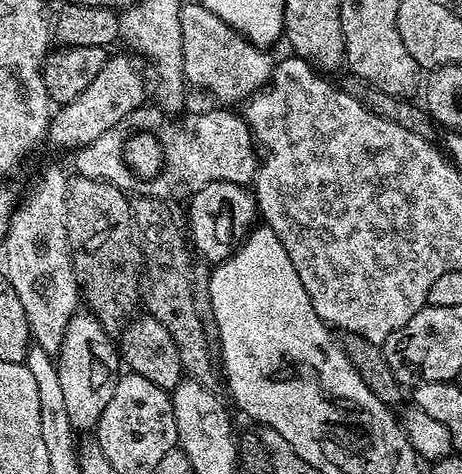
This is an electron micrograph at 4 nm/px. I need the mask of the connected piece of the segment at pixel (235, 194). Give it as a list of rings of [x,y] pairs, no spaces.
[[[209,182],[194,189],[190,195],[187,224],[191,227],[189,240],[194,251],[199,251],[210,262],[229,259],[231,253],[247,239],[247,233],[256,223],[257,205],[254,195],[244,185],[233,182]]]

